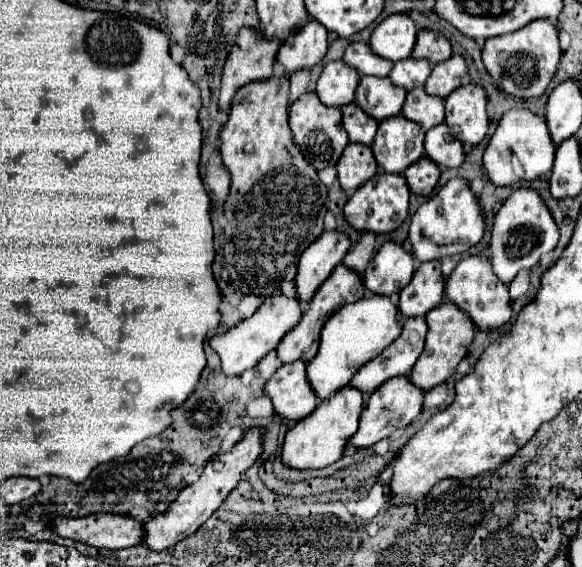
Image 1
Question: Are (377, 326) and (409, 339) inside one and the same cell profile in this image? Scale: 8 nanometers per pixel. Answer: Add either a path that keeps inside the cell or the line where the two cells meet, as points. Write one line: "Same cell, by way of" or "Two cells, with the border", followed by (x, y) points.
Two cells, with the border (354, 376), (365, 363), (371, 362), (371, 359), (378, 358), (383, 351), (387, 350), (387, 347), (390, 347), (397, 340), (402, 331), (402, 318)

